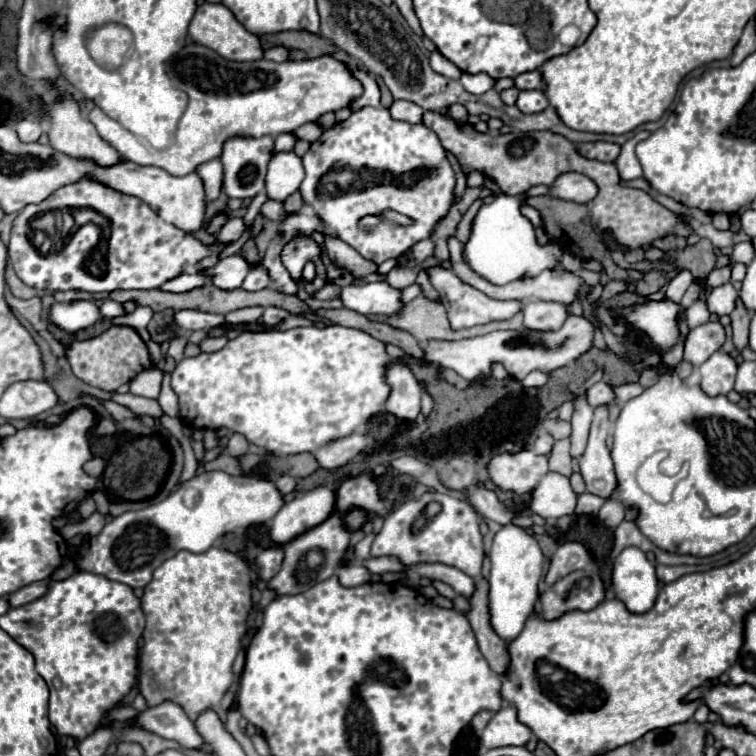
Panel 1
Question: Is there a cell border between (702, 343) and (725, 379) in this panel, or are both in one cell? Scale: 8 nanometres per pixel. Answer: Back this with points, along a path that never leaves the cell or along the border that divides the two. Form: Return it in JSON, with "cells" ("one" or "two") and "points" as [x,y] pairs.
{"cells":"two","points":[[696,371],[698,367],[701,366],[701,364],[703,364],[703,362],[706,362],[715,352],[718,352],[721,349]]}

